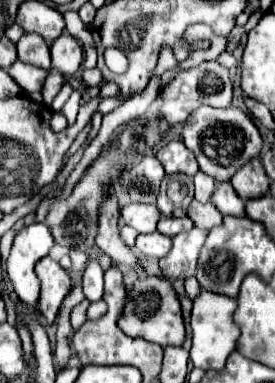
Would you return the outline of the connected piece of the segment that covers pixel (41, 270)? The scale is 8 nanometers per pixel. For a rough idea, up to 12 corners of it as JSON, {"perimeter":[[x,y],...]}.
{"perimeter":[[49,256],[37,262],[37,310],[53,324],[71,278]]}

